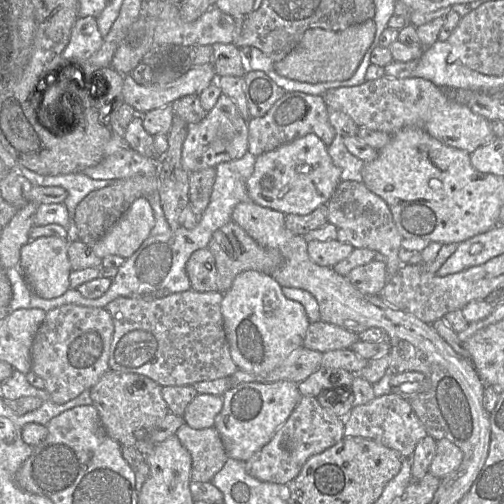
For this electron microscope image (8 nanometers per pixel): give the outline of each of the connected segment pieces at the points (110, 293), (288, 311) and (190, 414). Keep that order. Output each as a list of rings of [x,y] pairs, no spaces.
[[[246,152],[240,159],[219,163],[215,167],[216,177],[209,204],[200,215],[197,225],[192,229],[180,226],[176,229],[170,229],[164,234],[149,236],[135,253],[125,259],[124,263],[118,267],[117,275],[112,279],[111,286],[97,299],[85,298],[77,289],[71,288],[57,298],[40,298],[32,292],[18,267],[6,269],[5,273],[12,288],[10,311],[40,308],[48,312],[67,304],[105,308],[109,302],[118,297],[160,298],[190,290],[191,284],[186,272],[186,263],[189,257],[194,251],[206,248],[214,232],[232,221],[232,211],[238,203],[250,201],[246,181],[254,171],[255,161],[256,156]]]
[[[247,270],[238,274],[230,289],[223,294],[221,302],[223,325],[232,360],[238,369],[257,376],[266,376],[281,366],[294,351],[304,347],[305,334],[310,324],[305,308],[300,302],[288,299],[281,288],[271,275]]]
[[[198,394],[184,412],[184,423],[193,429],[214,427],[215,417],[220,413],[222,407],[222,396]]]

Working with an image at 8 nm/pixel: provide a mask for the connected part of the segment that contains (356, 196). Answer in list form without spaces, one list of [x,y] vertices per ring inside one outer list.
[[[341,181],[327,203],[327,220],[337,228],[337,240],[354,248],[368,248],[387,258],[386,277],[391,278],[401,267],[399,250],[403,237],[399,233],[387,203],[370,191],[363,182]]]

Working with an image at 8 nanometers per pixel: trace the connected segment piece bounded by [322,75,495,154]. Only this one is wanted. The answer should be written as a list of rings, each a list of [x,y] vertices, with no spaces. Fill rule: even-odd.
[[[383,75],[366,80],[360,85],[329,89],[322,97],[329,109],[346,113],[358,127],[393,135],[404,127],[416,126],[440,142],[470,154],[495,138],[489,120],[473,112],[466,103],[455,101],[446,89],[425,78],[394,78]]]

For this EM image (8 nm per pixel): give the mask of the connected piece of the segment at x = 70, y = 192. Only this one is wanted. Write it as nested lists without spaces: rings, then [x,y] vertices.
[[[17,165],[17,170],[28,179],[33,186],[58,186],[67,191],[64,204],[68,210],[69,224],[67,232],[69,241],[78,240],[77,227],[75,224],[75,210],[77,205],[92,191],[109,185],[112,180],[95,180],[85,175],[83,172],[70,173],[64,175],[47,176],[39,175],[21,165]]]

